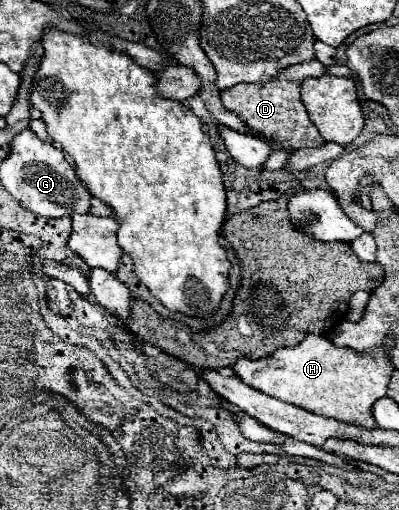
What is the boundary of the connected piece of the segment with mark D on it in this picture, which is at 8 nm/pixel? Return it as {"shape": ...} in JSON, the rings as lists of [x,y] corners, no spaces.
{"shape":[[[318,59],[298,63],[286,69],[280,69],[276,77],[264,83],[238,83],[226,91],[222,91],[222,103],[228,111],[236,113],[244,125],[264,137],[274,149],[296,151],[300,147],[320,147],[326,141],[318,133],[316,125],[310,121],[306,107],[300,101],[302,81],[308,77],[322,77],[326,73],[324,65]]]}

